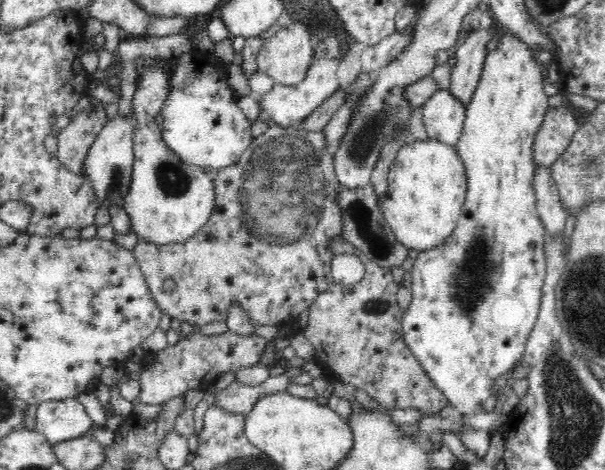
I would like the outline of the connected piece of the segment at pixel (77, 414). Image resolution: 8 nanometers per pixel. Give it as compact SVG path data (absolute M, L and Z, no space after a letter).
M73 398L43 402L33 407L33 413L36 416L35 429L51 445L86 435L95 427L84 406Z

